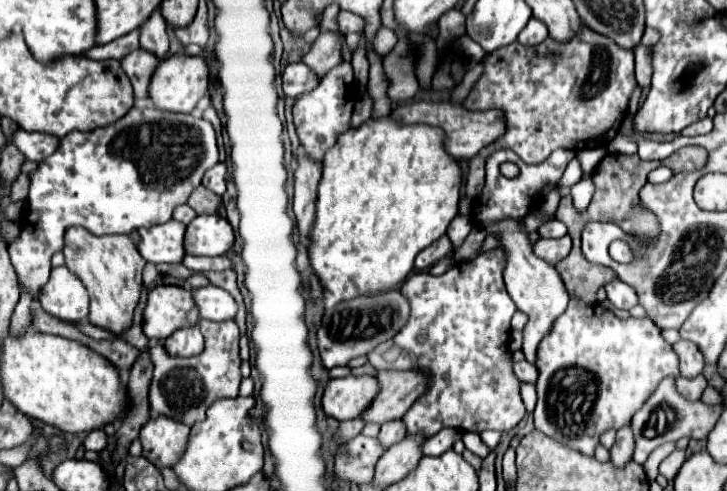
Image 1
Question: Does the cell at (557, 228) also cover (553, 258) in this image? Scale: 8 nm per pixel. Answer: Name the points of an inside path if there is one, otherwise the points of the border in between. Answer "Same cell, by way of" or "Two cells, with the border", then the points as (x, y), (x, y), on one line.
Two cells, with the border (541, 238), (558, 239), (564, 237), (566, 234)

